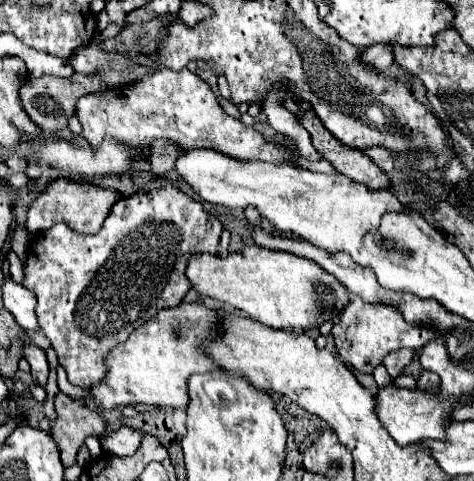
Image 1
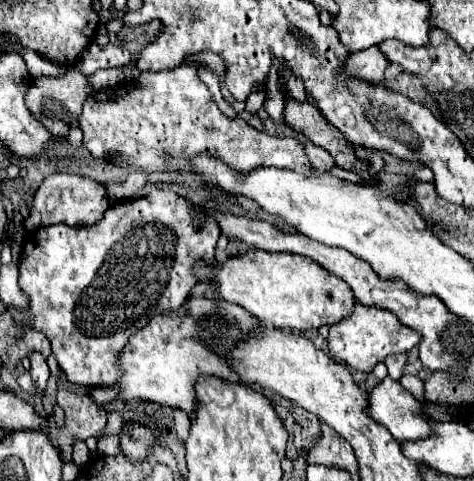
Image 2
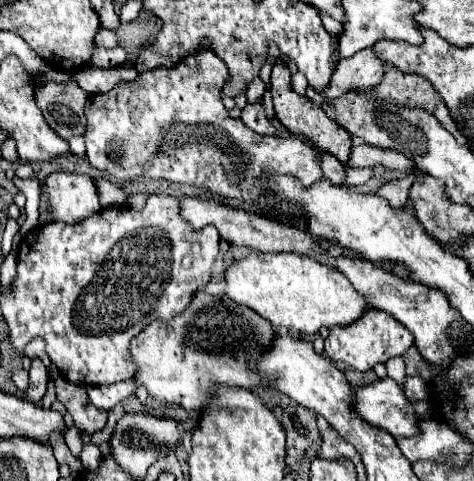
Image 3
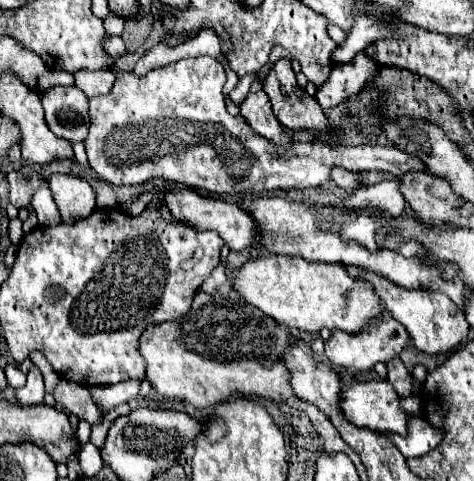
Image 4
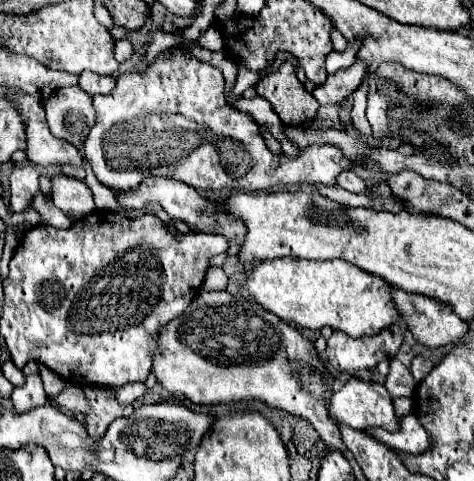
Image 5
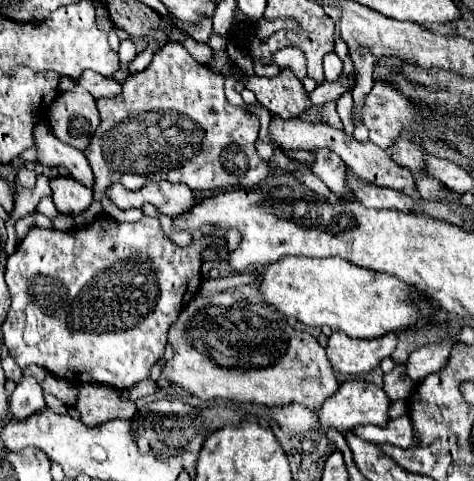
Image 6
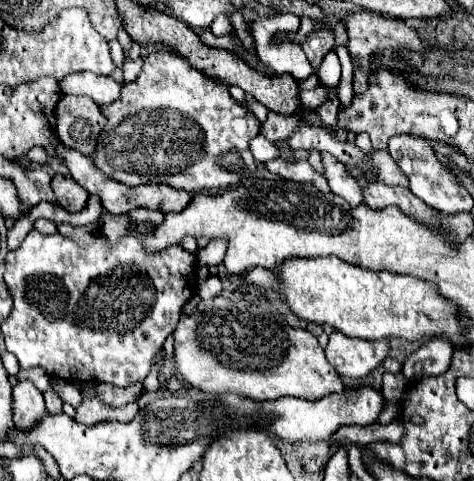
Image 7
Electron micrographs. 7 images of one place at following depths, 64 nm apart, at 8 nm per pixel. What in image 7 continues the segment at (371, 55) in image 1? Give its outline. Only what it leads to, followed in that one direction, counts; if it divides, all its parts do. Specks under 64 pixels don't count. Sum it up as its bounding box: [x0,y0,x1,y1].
[298,86,328,110]

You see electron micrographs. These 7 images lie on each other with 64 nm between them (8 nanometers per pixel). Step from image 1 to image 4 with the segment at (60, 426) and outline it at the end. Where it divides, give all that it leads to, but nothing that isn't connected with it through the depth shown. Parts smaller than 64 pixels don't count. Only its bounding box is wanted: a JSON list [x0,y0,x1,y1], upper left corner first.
[54,380,100,424]

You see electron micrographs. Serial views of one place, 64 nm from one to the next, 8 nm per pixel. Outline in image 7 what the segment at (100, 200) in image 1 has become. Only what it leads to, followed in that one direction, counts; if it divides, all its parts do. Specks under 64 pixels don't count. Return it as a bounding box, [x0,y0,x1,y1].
[52,174,88,212]

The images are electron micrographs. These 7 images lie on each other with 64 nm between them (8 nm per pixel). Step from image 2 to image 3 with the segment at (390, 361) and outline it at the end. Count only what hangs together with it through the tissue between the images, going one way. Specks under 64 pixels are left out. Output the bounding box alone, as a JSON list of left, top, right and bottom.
[386,356,406,388]

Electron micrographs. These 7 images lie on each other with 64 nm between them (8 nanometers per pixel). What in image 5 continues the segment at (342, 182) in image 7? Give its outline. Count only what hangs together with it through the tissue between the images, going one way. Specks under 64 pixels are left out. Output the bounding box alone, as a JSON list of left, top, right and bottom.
[84,50,352,190]

